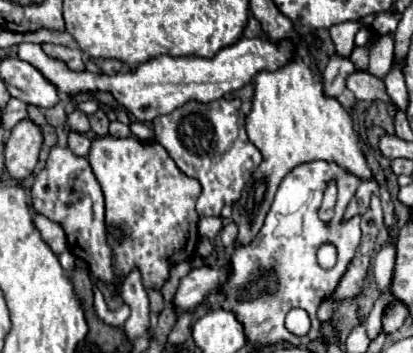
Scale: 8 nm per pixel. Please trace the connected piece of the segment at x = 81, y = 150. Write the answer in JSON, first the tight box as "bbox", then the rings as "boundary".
{"bbox":[67,132,91,156],"boundary":[[[69,132],[67,136],[67,142],[69,142],[69,148],[77,154],[77,156],[87,156],[89,152],[89,146],[91,146],[91,140],[85,136],[85,134],[77,134],[77,132]]]}

